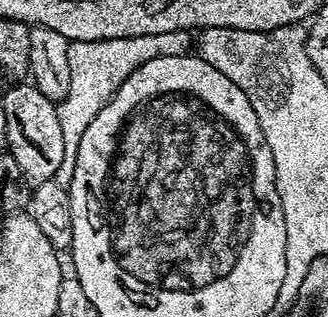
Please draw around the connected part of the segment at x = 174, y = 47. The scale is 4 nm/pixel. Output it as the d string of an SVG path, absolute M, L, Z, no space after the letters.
M173 30L169 34L145 34L141 38L109 38L101 42L72 40L69 46L69 90L65 94L65 98L58 101L57 104L61 135L65 141L65 158L61 158L61 170L57 170L54 180L61 186L70 189L73 182L73 166L77 164L77 146L81 146L81 134L85 134L89 122L93 122L93 118L97 118L97 114L101 114L101 110L105 110L105 106L111 101L113 94L117 94L121 82L125 82L125 78L129 78L129 74L133 74L133 70L137 70L137 66L145 66L145 62L162 56L185 56L192 51L192 48L192 33L181 30Z

